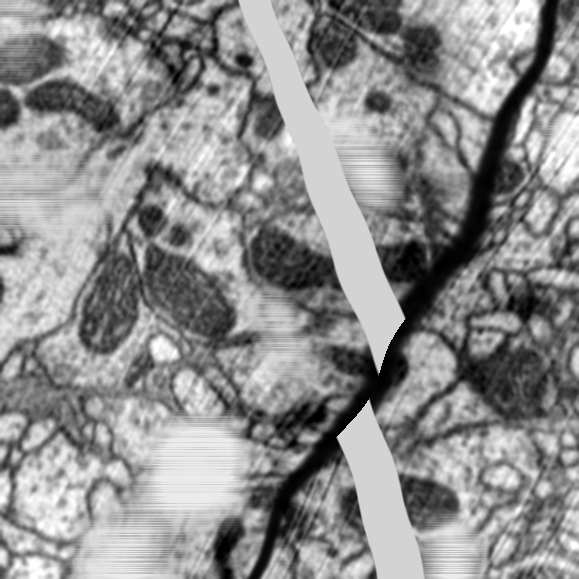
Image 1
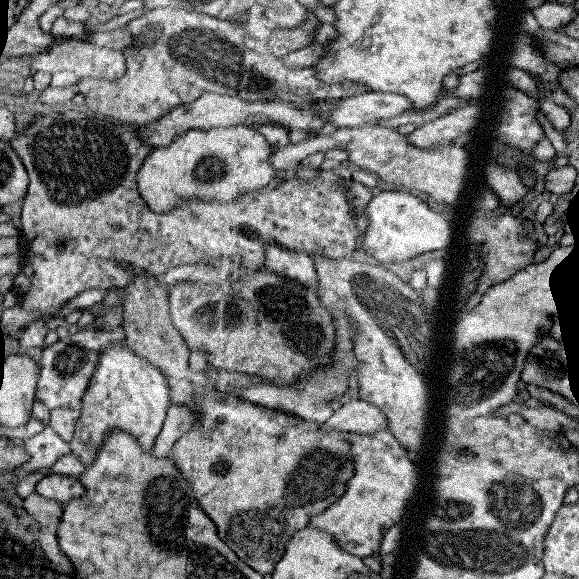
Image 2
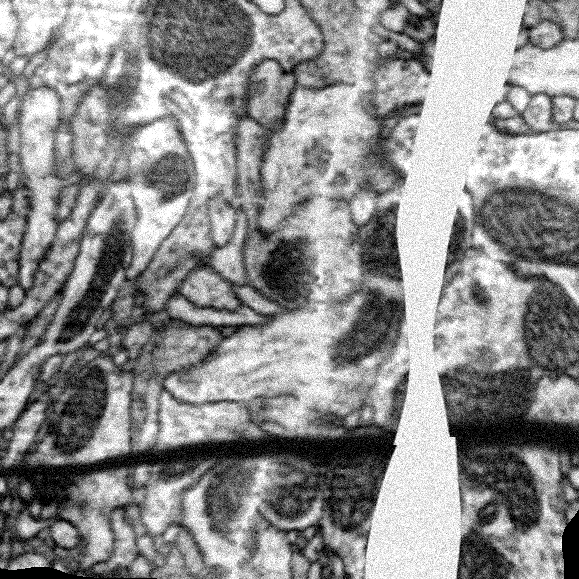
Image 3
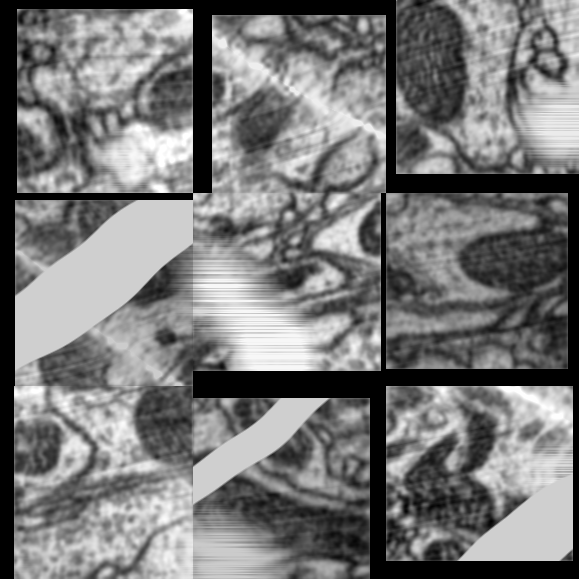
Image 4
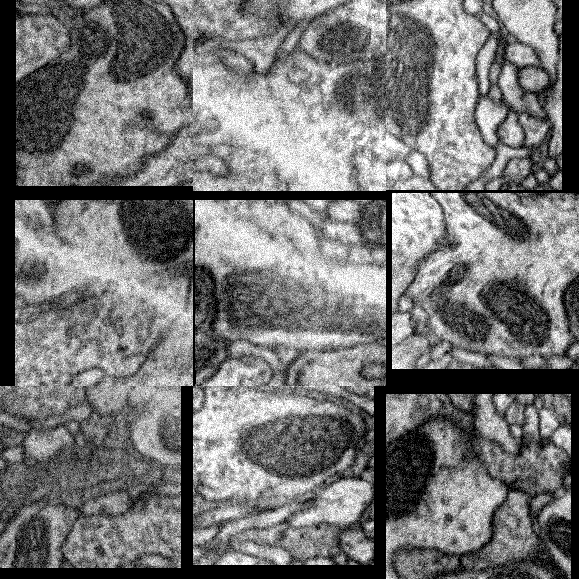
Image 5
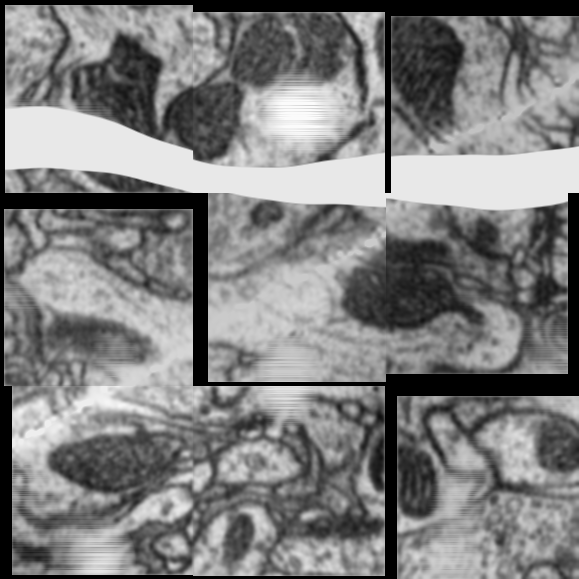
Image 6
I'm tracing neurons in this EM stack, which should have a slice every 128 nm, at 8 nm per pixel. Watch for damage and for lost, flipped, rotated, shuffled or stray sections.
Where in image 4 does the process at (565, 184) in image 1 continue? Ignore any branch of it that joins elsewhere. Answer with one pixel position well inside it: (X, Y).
(566, 0)

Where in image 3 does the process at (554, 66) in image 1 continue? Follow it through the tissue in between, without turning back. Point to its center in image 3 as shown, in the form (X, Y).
(545, 34)

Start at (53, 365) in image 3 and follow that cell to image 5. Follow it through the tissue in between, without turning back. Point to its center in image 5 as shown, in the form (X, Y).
(341, 503)

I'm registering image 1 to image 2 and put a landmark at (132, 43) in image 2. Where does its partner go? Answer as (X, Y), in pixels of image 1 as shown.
(489, 502)

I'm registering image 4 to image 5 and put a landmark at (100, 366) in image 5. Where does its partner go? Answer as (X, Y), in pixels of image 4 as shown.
(107, 563)

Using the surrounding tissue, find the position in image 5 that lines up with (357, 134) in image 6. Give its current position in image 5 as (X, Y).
(182, 136)

